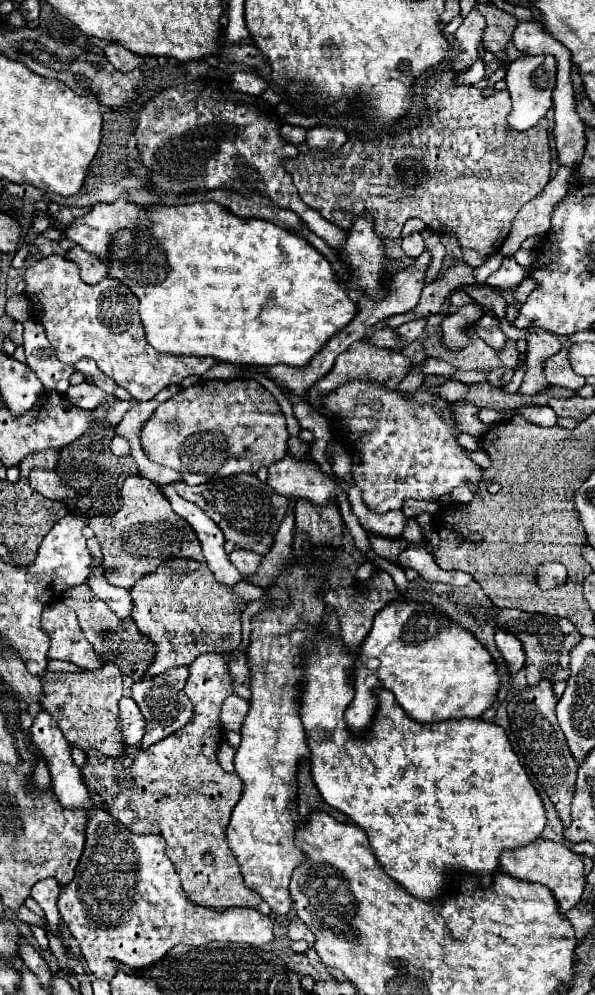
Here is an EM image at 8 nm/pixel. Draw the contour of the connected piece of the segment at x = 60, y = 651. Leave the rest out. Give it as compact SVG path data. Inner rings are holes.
M63 601L47 605L43 611L43 629L51 637L49 653L53 659L69 661L85 671L97 671L103 667L93 651L93 645L85 639L77 615Z

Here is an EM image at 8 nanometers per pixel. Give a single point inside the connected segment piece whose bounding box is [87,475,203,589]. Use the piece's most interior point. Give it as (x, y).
(145, 531)

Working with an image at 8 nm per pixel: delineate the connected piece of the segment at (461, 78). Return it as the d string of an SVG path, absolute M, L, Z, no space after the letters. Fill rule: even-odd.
M477 59L469 69L465 69L463 73L457 73L455 77L455 81L459 83L459 85L475 85L477 81L481 81L483 79L483 73L485 73L485 69L483 69L483 61L481 59Z

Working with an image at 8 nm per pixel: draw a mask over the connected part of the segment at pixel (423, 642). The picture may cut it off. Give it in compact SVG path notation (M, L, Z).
M391 601L387 603L373 621L375 629L367 635L359 649L359 657L355 661L355 699L345 711L345 719L355 735L363 733L369 727L369 719L377 709L377 697L371 693L377 687L385 687L395 693L397 703L407 711L407 715L419 723L437 723L447 719L463 719L463 717L481 717L495 699L501 685L499 669L491 653L475 639L471 631L467 631L457 621L449 619L445 613L435 609L431 603L417 601Z

